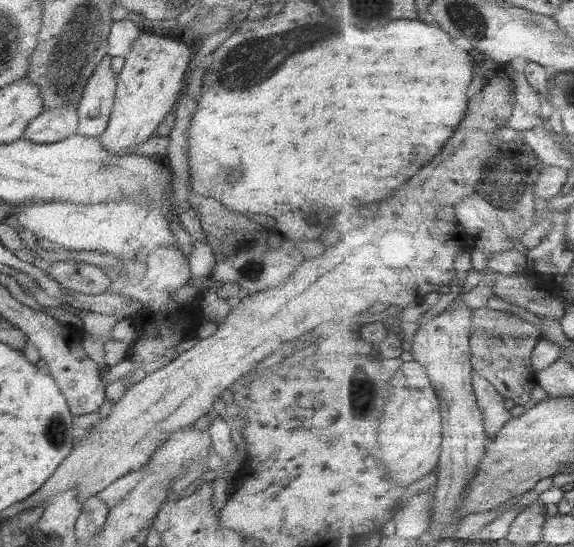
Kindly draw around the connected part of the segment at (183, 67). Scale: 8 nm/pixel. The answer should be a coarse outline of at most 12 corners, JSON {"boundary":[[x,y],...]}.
{"boundary":[[142,33],[124,57],[101,143],[154,137],[195,49]]}

